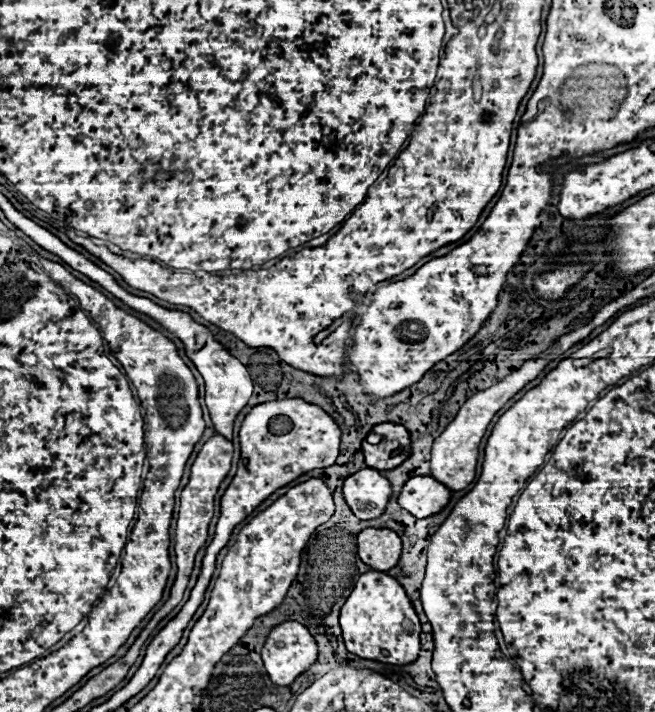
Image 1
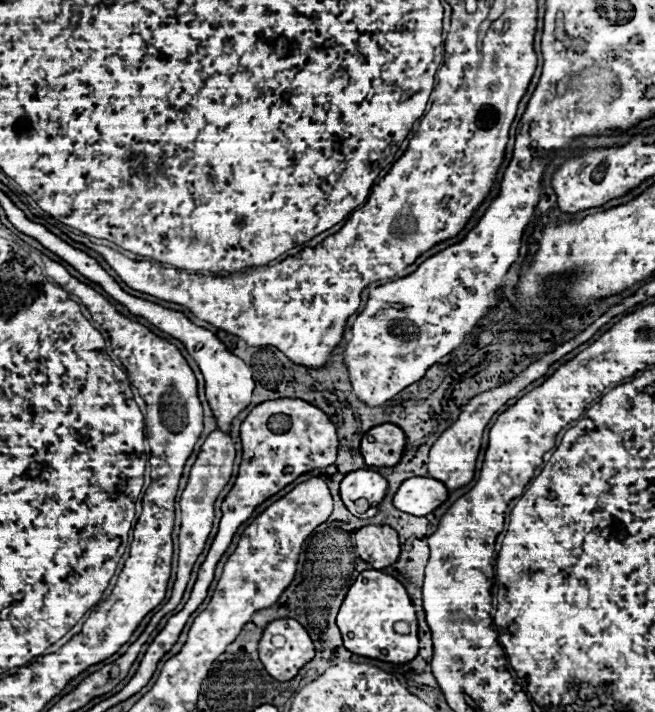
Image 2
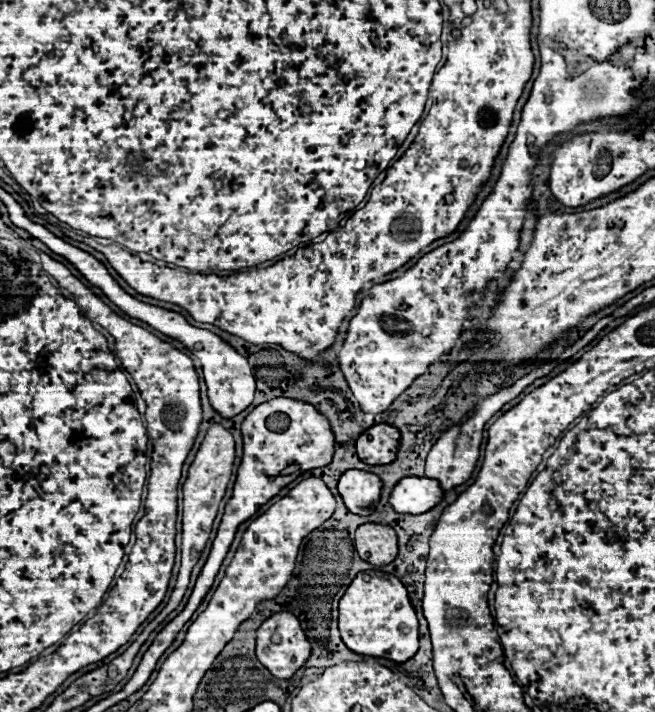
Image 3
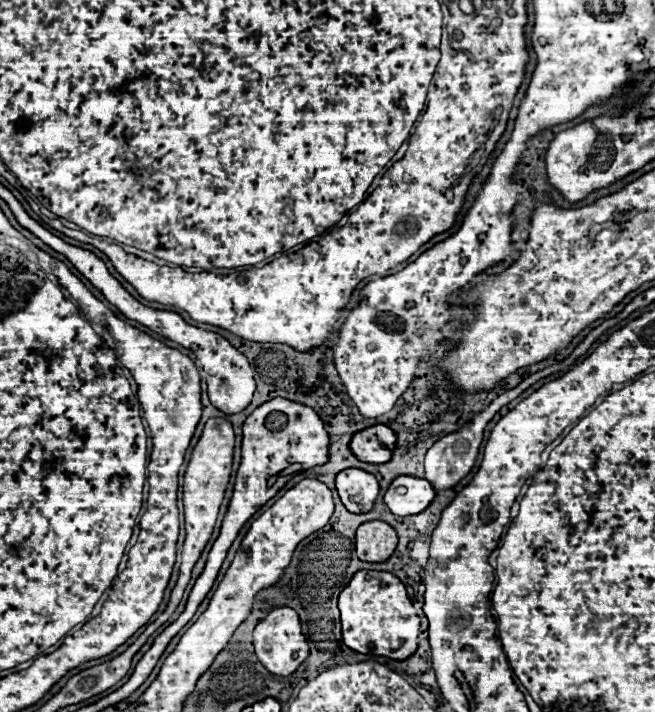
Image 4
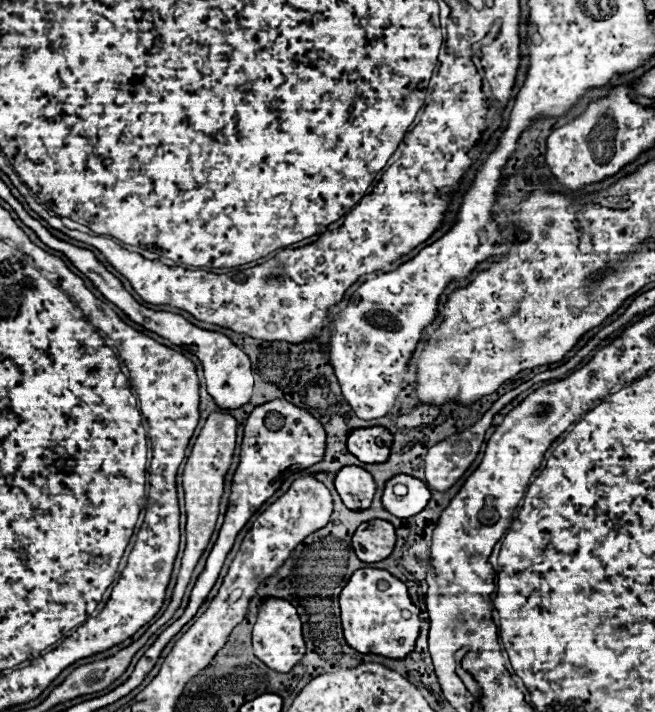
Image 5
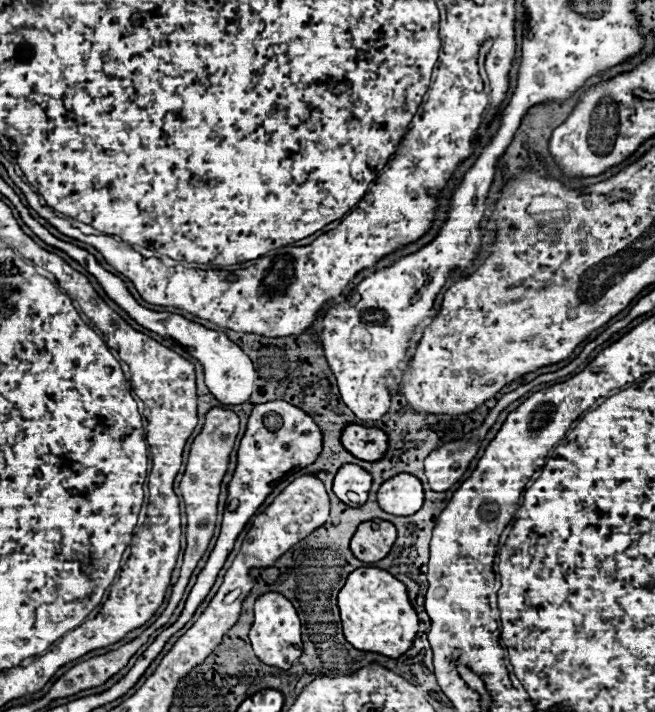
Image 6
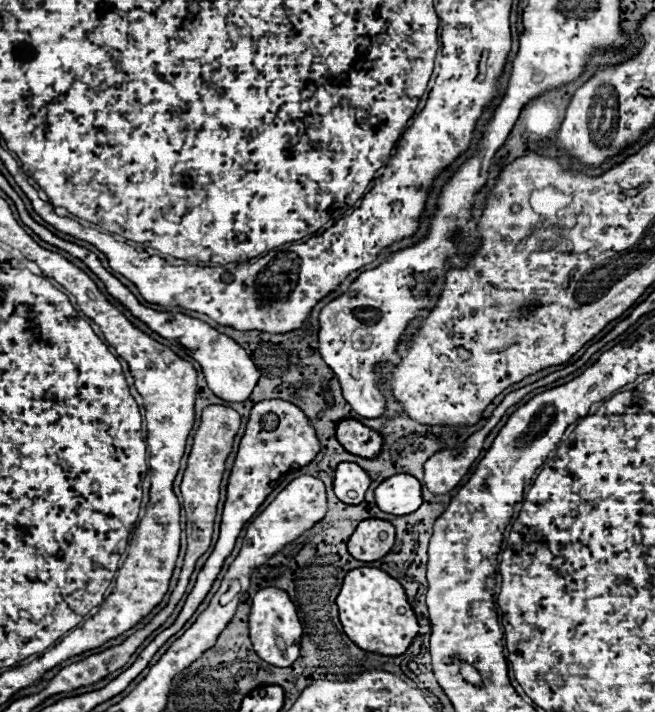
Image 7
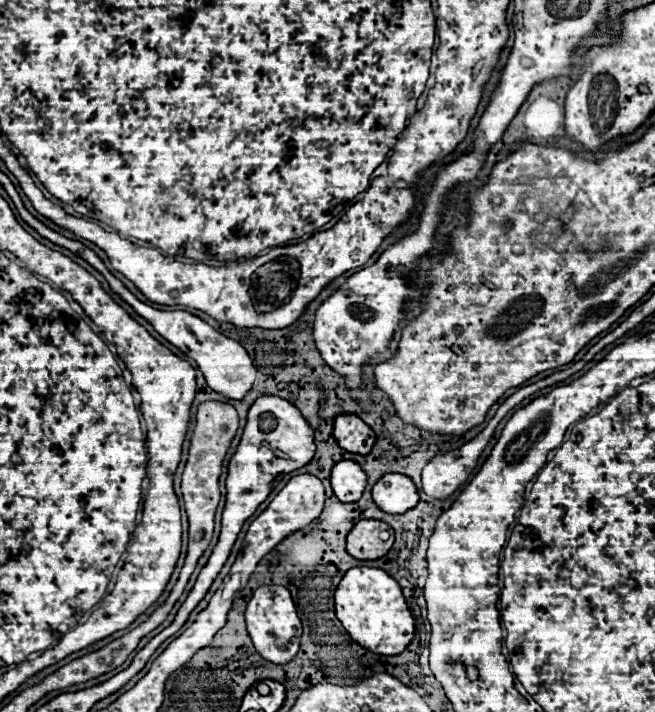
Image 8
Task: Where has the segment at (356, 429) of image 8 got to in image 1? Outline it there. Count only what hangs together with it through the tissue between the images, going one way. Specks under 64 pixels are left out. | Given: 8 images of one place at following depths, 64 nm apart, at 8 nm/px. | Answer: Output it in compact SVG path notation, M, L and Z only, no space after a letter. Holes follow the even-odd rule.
M384 422L374 426L372 432L382 434L384 440L380 444L368 444L368 442L362 444L368 468L392 470L410 456L410 434L402 424Z

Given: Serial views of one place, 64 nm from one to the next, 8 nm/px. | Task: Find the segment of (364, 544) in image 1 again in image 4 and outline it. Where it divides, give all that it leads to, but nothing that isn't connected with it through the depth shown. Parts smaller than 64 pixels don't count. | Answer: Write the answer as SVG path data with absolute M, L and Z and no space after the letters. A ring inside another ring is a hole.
M366 522L356 530L356 554L364 562L386 562L394 554L396 544L396 532L386 522Z

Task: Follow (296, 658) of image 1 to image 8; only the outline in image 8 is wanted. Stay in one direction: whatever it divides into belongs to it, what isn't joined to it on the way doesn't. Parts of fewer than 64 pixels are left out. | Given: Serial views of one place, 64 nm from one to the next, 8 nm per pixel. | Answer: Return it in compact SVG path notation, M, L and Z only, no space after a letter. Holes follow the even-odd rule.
M260 586L258 590L254 590L244 616L254 648L264 660L274 664L288 664L296 656L300 648L302 624L296 614L292 596L284 586Z

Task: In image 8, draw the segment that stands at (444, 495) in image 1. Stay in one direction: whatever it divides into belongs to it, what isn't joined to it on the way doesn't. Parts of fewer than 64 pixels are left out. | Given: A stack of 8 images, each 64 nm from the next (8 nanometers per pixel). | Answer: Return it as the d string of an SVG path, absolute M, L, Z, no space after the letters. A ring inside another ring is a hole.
M386 474L372 488L372 498L376 506L386 514L404 514L414 508L420 500L418 488L410 476Z

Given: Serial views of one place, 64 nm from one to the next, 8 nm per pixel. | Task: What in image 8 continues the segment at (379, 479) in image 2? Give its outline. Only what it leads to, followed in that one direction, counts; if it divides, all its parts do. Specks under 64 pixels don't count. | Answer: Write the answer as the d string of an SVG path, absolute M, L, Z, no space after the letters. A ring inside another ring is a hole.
M340 460L334 468L332 468L332 490L338 496L338 500L342 502L358 502L364 488L366 488L366 472L352 460Z

